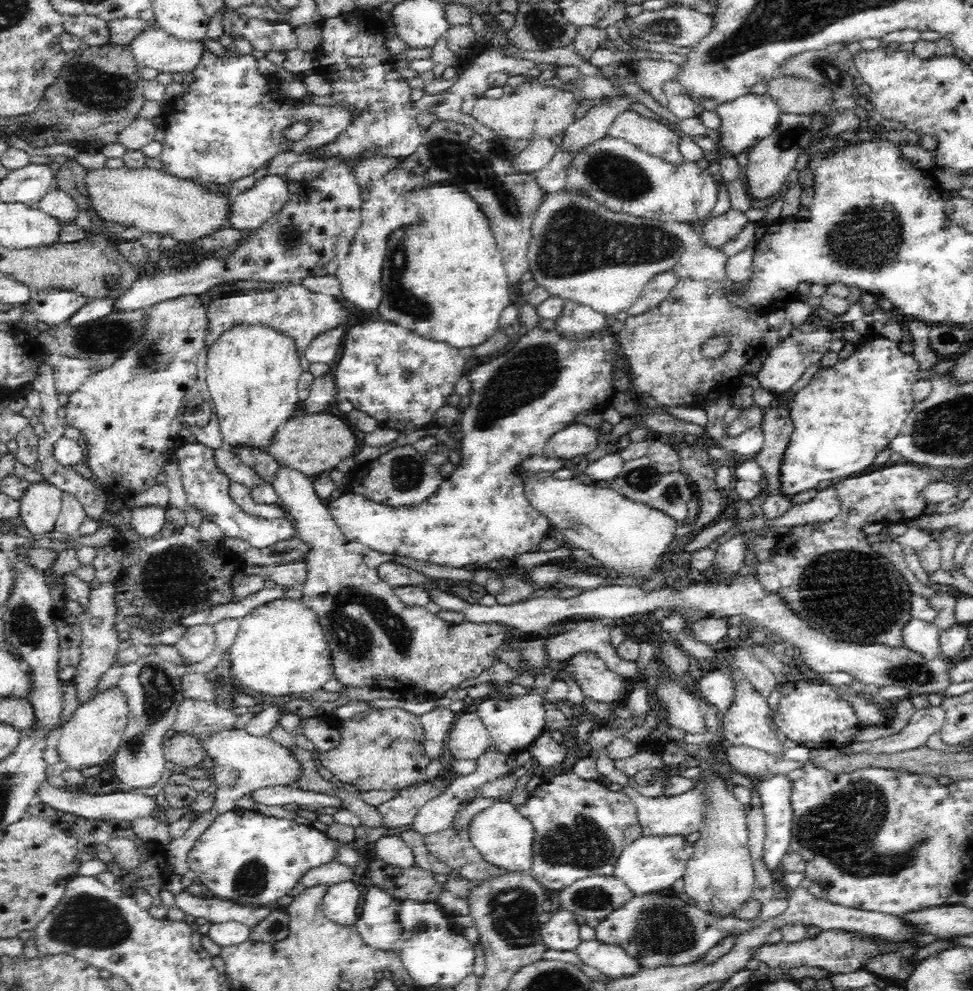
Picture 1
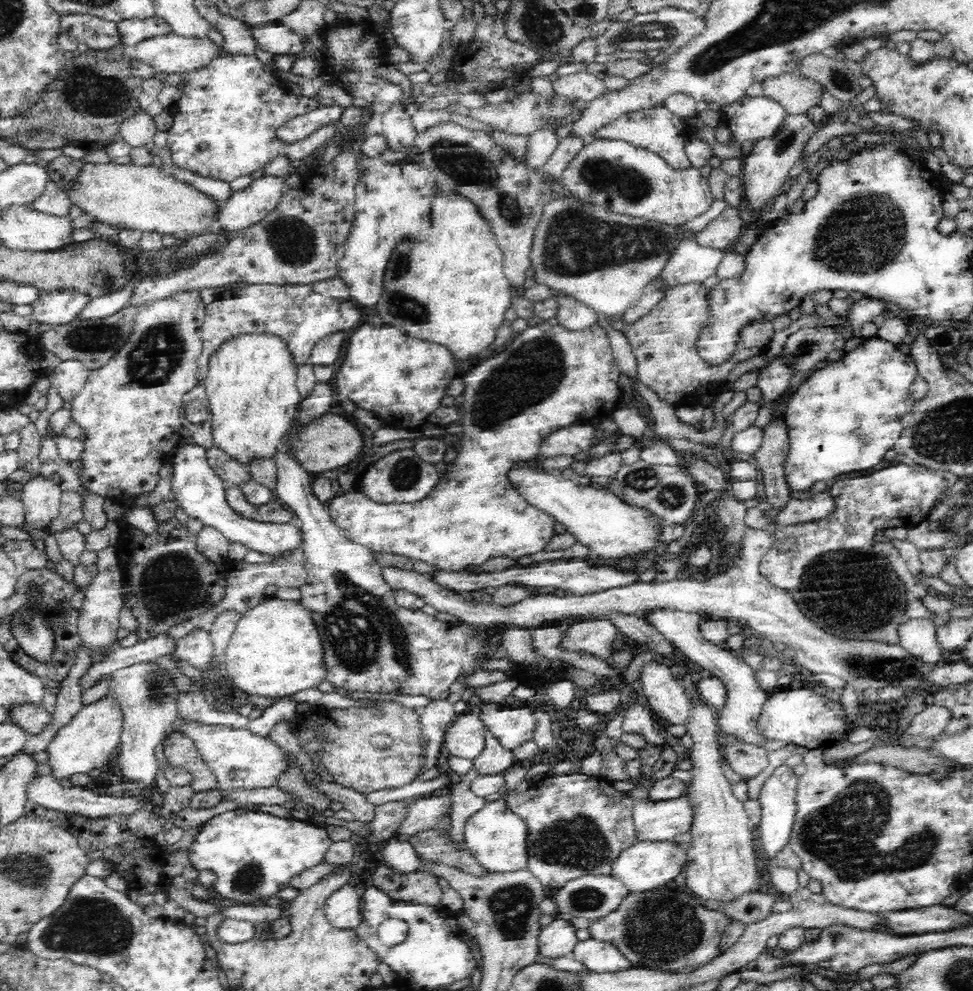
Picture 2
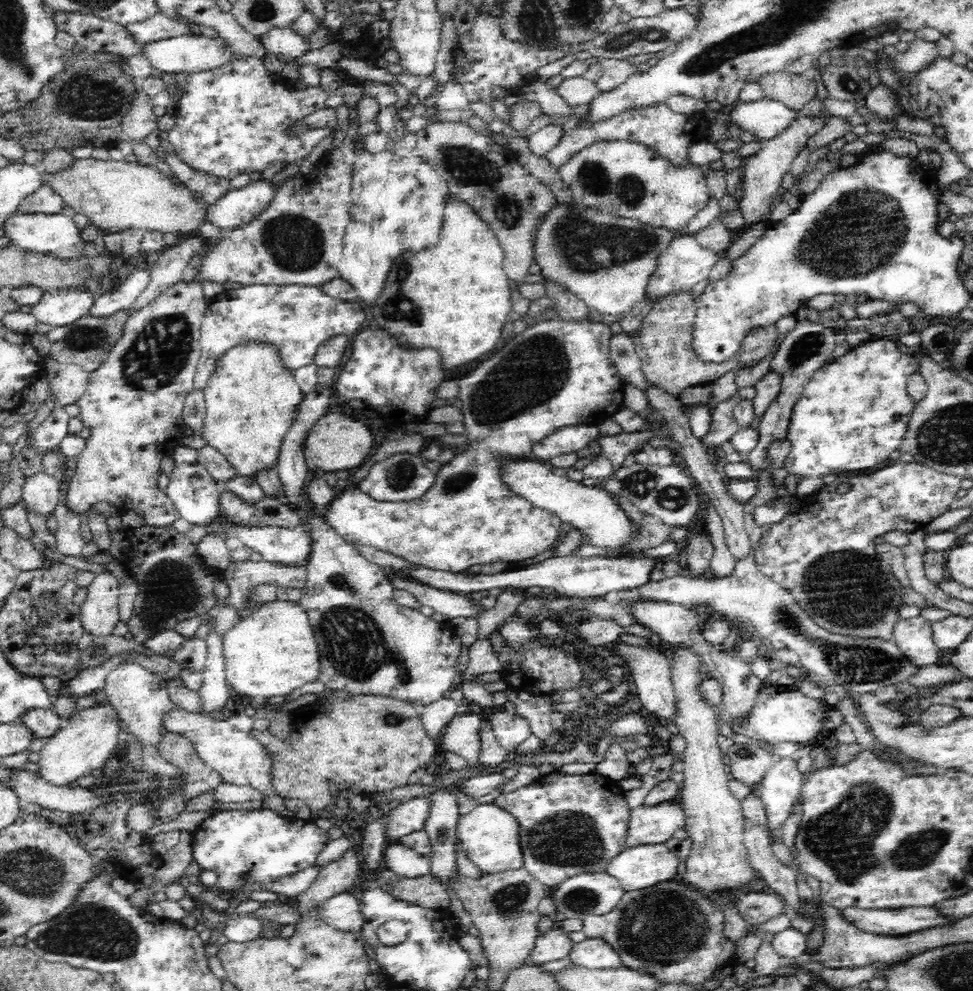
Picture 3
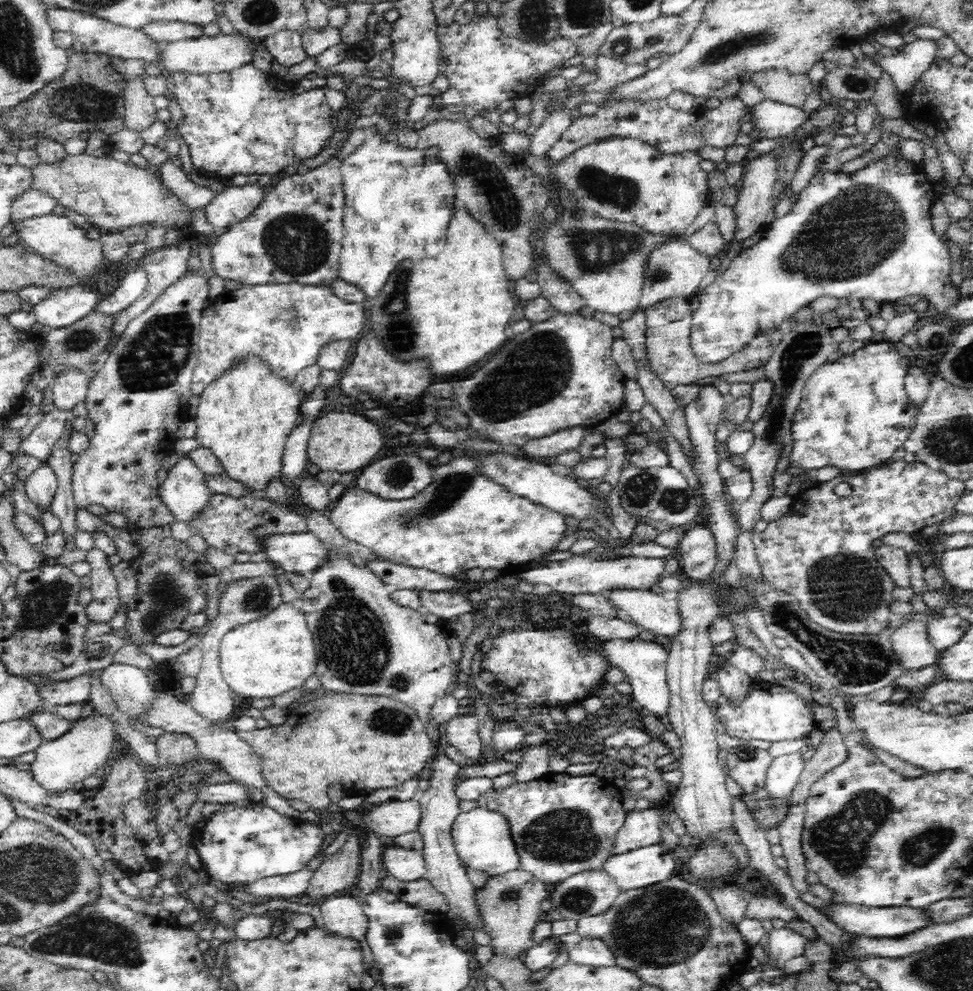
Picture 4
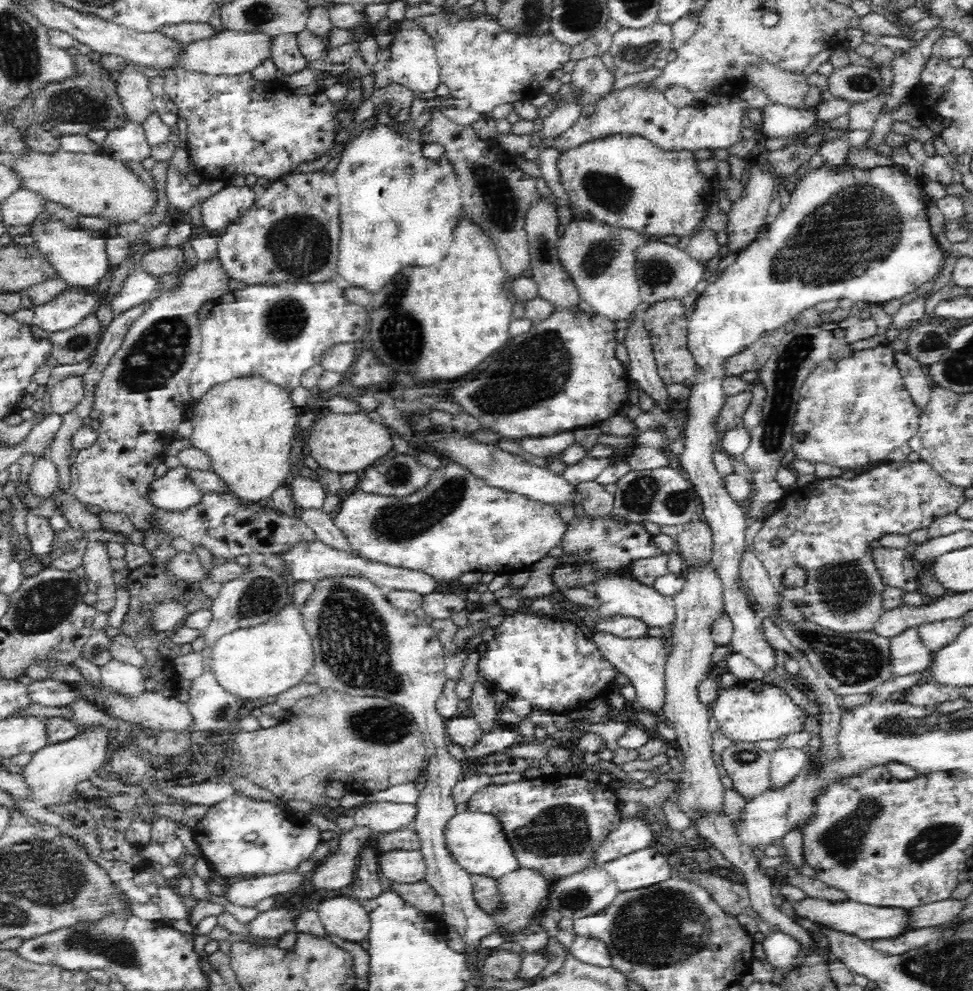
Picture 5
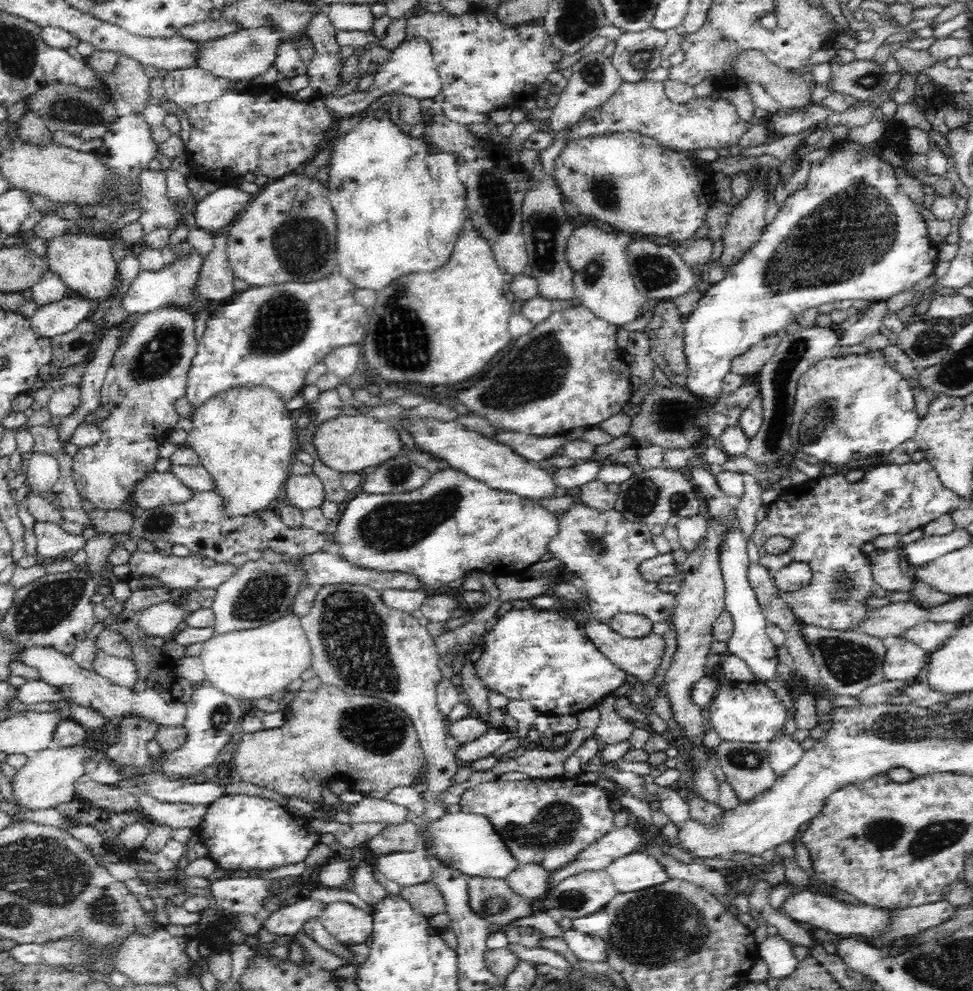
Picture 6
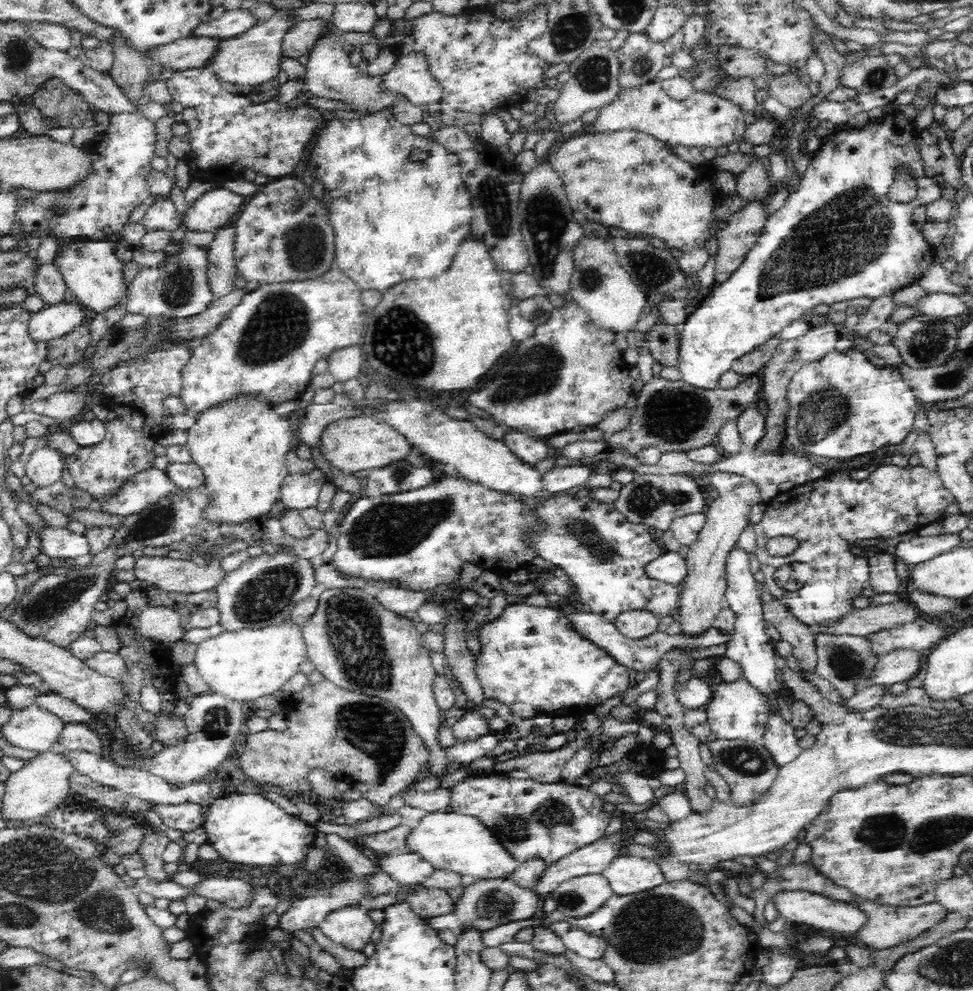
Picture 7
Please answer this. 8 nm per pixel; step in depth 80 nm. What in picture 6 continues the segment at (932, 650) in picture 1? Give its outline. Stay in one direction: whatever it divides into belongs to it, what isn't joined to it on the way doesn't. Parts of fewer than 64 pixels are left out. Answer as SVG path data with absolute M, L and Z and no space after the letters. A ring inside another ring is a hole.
M905 640L889 643L883 658L882 681L911 683L926 664L928 653Z

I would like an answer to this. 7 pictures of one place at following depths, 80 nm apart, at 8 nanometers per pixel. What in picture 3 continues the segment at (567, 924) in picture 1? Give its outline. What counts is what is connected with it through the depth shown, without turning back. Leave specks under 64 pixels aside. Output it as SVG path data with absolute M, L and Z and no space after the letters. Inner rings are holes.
M554 923L554 927L548 932L540 933L534 948L528 955L528 962L532 966L540 967L542 964L548 964L554 960L562 960L562 958L568 957L573 944L572 935Z

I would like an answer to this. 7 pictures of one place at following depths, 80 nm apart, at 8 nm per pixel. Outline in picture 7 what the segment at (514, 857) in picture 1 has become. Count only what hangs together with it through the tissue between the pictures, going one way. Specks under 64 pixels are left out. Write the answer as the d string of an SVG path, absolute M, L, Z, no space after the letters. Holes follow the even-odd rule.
M429 812L422 816L410 825L404 844L408 853L417 854L435 870L456 872L475 879L503 879L504 876L514 874L520 864L480 820L458 812Z

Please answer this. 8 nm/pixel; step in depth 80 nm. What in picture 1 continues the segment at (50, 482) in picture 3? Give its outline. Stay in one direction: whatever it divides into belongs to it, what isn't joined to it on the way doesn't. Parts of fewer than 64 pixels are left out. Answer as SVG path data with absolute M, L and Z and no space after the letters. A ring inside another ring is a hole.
M48 481L29 483L22 498L19 498L20 517L34 537L54 530L64 493Z

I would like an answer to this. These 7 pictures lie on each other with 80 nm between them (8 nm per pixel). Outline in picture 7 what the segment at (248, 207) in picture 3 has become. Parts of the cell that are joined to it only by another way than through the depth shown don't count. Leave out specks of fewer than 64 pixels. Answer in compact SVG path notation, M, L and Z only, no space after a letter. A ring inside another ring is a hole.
M217 185L194 200L179 220L182 220L182 228L190 232L216 231L230 224L245 202L246 198Z

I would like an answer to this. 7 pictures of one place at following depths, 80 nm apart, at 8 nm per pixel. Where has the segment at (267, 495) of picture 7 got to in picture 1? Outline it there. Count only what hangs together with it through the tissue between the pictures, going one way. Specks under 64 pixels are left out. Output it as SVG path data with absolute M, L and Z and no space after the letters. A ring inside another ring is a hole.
M236 326L230 332L224 332L208 350L205 369L206 383L214 402L213 414L216 414L220 425L220 443L231 451L248 446L248 449L268 453L275 443L277 433L301 410L297 380L302 371L291 338L263 326Z

